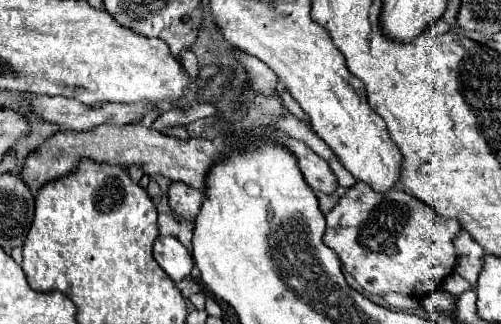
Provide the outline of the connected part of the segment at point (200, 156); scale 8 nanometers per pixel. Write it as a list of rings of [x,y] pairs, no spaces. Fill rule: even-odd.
[[[144,123],[138,125],[124,125],[124,127],[110,127],[100,125],[92,131],[62,131],[56,133],[50,141],[46,141],[38,151],[28,155],[22,179],[26,185],[36,193],[46,183],[56,181],[60,177],[66,177],[68,173],[74,173],[78,169],[78,163],[82,159],[90,159],[94,163],[108,163],[118,167],[132,167],[138,165],[146,175],[164,175],[170,181],[182,181],[190,185],[192,189],[204,189],[204,177],[216,159],[222,157],[222,145],[212,143],[208,139],[188,139],[180,141],[168,135],[162,135]]]

